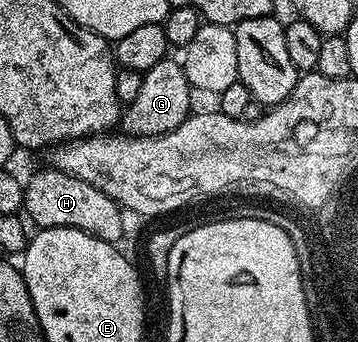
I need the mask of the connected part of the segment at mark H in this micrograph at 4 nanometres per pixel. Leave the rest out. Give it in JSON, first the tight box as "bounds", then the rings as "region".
{"bounds":[22,168,123,243],"region":[[[53,168],[38,170],[30,179],[25,179],[22,192],[22,205],[25,217],[31,223],[34,221],[36,224],[35,227],[44,230],[48,228],[76,228],[77,230],[83,230],[85,234],[93,234],[94,237],[105,242],[121,243],[123,207],[119,206],[117,202],[113,202],[104,192],[100,192],[100,188],[96,188],[76,176],[68,176],[62,170]]]}

